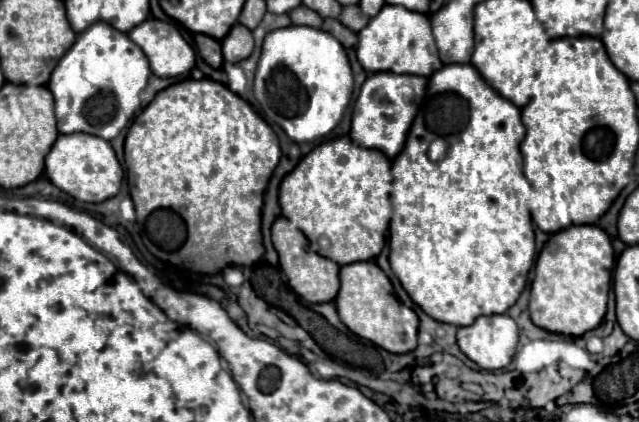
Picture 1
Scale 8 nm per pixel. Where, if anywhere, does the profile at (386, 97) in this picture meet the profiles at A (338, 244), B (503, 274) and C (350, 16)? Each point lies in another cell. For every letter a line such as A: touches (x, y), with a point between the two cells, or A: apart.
A: touches (369, 147)
B: touches (413, 119)
C: apart

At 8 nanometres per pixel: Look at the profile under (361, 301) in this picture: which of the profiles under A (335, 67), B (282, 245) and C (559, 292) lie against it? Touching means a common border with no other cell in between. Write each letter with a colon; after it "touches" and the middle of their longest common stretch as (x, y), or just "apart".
A: apart
B: touches (339, 283)
C: apart

